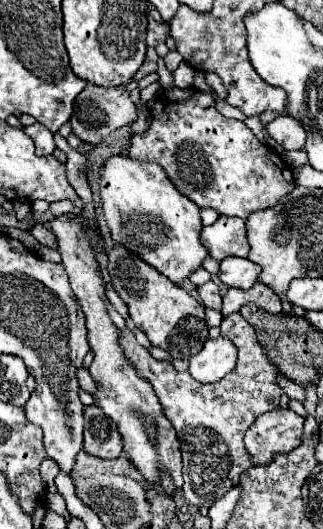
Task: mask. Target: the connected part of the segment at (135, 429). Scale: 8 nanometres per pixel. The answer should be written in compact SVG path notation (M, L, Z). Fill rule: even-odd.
M62 214L58 218L52 218L50 226L58 242L58 252L62 256L62 262L66 266L70 286L78 298L78 304L82 306L82 312L86 314L86 328L88 328L88 344L94 354L94 362L90 366L92 378L98 382L98 390L94 394L96 406L104 410L106 416L114 420L118 426L118 432L124 440L124 454L126 458L142 472L142 476L152 484L152 488L162 488L162 472L168 472L172 478L176 490L182 488L182 458L180 458L180 442L176 438L176 432L172 424L166 420L162 406L152 390L152 384L138 376L136 368L130 366L130 360L126 360L122 346L118 344L118 326L112 322L108 312L108 296L106 296L106 284L100 274L100 264L96 260L94 242L100 240L100 228L98 222L84 222L82 214L76 214L68 218L68 214ZM144 420L154 422L156 436L154 440L148 436Z

